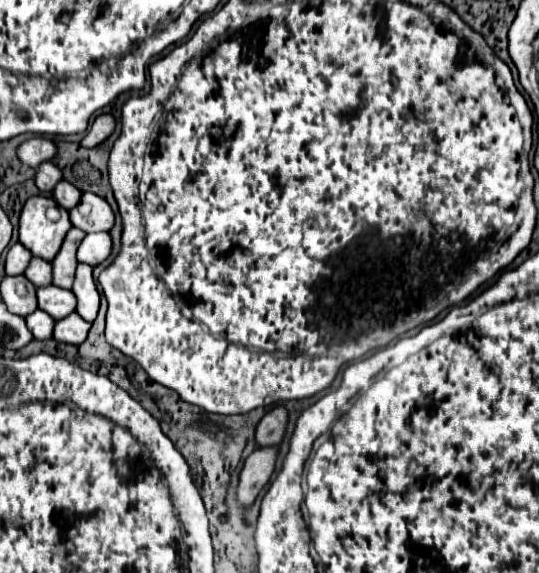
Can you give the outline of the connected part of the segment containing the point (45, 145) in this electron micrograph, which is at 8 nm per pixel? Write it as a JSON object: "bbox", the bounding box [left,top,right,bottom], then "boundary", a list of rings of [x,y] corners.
{"bbox":[17,137,55,167],"boundary":[[[33,137],[17,147],[17,159],[27,167],[37,167],[43,161],[51,161],[55,155],[55,143],[43,137]]]}

